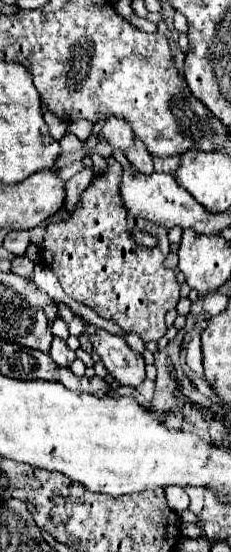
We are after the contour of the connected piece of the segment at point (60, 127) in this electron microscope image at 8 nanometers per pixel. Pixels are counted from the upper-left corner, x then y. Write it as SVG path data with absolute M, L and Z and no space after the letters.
M46 112L43 115L44 120L46 120L46 124L48 126L48 132L50 132L50 136L52 138L56 138L56 140L60 140L64 134L66 134L66 122L64 120L60 120L60 118L54 118L52 116L52 112Z

